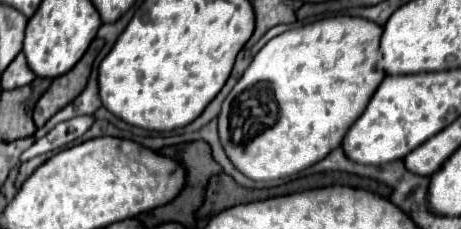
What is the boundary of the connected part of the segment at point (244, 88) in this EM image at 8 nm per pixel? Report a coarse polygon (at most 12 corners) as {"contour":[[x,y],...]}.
{"contour":[[382,26],[272,38],[218,116],[252,180],[338,148],[386,76]]}

